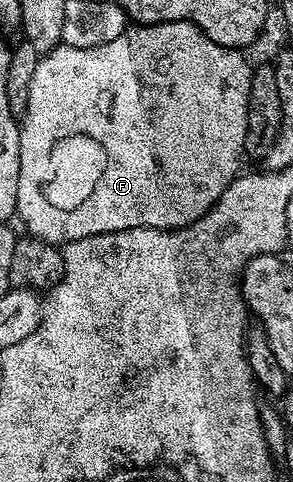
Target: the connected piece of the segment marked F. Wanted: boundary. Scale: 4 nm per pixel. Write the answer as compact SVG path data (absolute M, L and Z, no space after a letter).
M188 20L179 22L163 22L162 24L133 24L126 26L123 34L119 38L114 38L112 42L107 42L107 46L91 46L90 48L76 48L66 44L58 44L52 51L44 53L38 59L35 66L35 75L31 77L31 90L27 98L27 110L25 115L20 117L19 127L21 137L19 138L19 190L17 191L17 210L16 215L21 216L25 223L24 231L30 236L46 240L49 244L64 246L75 242L79 238L91 238L95 234L107 234L108 232L118 232L128 228L158 228L159 230L173 230L174 228L186 228L191 222L203 218L207 210L211 210L217 204L218 198L227 190L227 186L239 174L237 163L243 160L243 149L245 146L245 131L247 130L247 110L249 109L249 91L251 90L251 78L253 77L253 68L251 64L245 61L246 53L235 48L224 48L218 44L213 44L203 30L189 23Z

